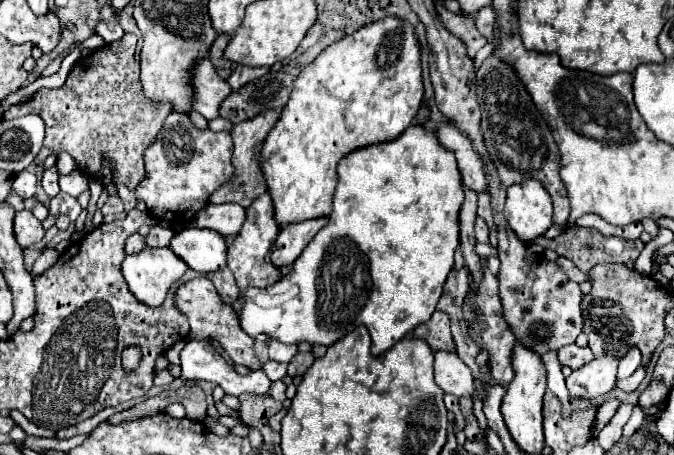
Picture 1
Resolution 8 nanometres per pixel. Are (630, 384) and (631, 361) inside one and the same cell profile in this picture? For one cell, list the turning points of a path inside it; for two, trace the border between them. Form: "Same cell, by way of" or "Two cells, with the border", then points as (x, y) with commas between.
Two cells, with the border (617, 381), (622, 381), (626, 378), (629, 378), (641, 365)

